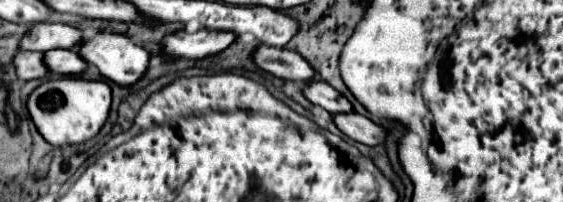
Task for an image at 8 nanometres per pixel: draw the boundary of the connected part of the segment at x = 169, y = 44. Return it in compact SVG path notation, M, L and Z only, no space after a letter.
M179 30L177 34L163 40L165 52L173 58L207 58L215 56L223 50L227 50L237 36L233 32L215 32L215 30L199 30L195 34L189 34L185 30Z

